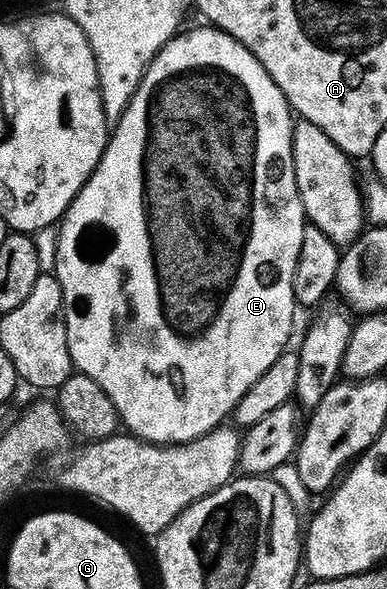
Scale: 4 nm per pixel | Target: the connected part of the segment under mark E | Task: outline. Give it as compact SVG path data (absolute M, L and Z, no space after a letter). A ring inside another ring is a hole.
M202 26L196 31L184 30L176 35L149 65L130 105L114 124L98 169L63 216L58 228L59 244L55 247L53 273L61 281L65 297L63 308L72 364L101 385L113 401L122 426L131 435L158 445L193 442L224 426L229 417L234 416L235 406L245 393L249 393L249 389L253 389L253 385L257 385L257 381L261 381L265 372L288 350L287 342L291 339L297 312L293 277L297 273L303 234L309 226L293 165L296 120L291 104L273 77L269 77L265 65L261 65L245 45L216 27Z

